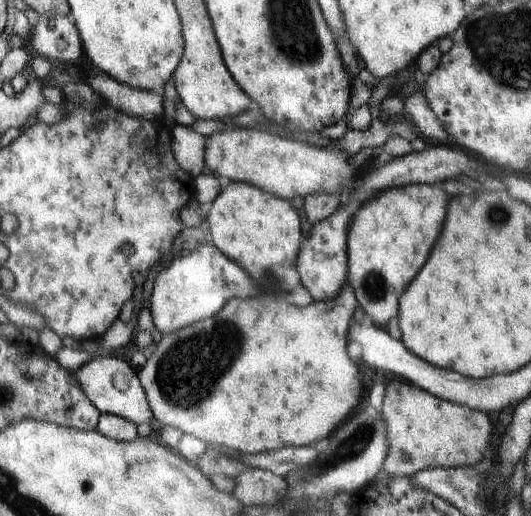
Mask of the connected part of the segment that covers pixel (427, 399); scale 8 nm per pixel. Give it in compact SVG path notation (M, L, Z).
M397 378L387 381L381 412L383 422L387 425L388 456L376 474L375 482L393 477L412 477L416 472L431 467L473 467L482 460L494 433L494 426L486 412L443 400Z

